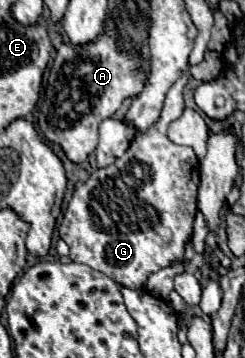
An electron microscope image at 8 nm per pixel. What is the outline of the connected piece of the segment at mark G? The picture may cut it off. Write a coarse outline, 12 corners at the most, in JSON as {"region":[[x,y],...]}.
{"region":[[159,121],[75,189],[69,257],[129,289],[181,259],[199,159]]}

